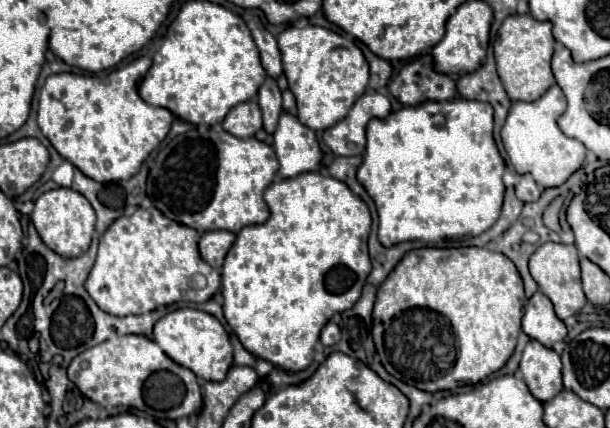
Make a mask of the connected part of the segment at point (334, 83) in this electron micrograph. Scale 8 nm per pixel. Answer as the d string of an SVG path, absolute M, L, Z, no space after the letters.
M292 26L278 36L278 48L282 52L288 88L296 96L298 120L304 126L312 130L330 128L340 122L348 114L348 108L366 92L370 76L368 62L354 40L322 26Z

